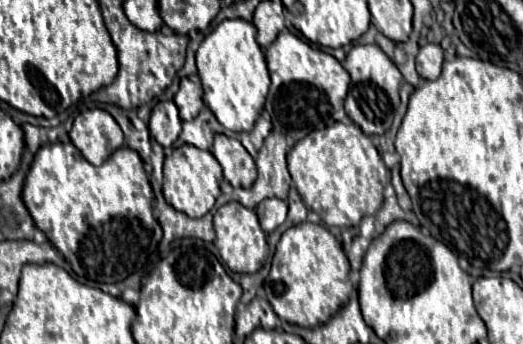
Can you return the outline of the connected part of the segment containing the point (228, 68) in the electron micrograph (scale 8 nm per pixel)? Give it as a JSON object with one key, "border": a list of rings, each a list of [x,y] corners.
{"border":[[[244,19],[222,21],[200,43],[196,51],[196,65],[204,87],[204,103],[216,119],[230,131],[250,131],[264,107],[270,87],[264,53],[256,43],[256,27]]]}

